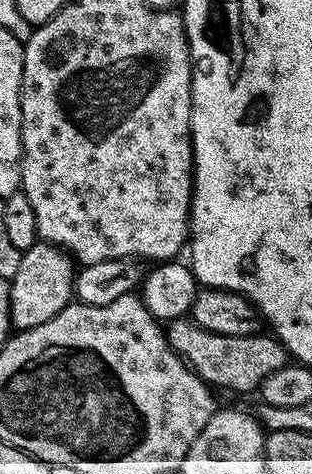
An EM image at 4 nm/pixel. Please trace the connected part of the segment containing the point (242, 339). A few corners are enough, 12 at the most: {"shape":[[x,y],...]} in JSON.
{"shape":[[189,317],[164,329],[170,347],[214,388],[257,391],[288,365],[266,332],[224,336]]}

